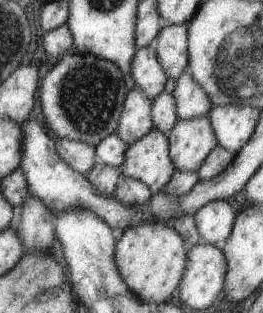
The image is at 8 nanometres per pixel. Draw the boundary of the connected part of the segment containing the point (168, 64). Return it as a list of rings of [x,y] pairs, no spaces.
[[[189,23],[165,24],[154,42],[158,60],[168,77],[176,79],[188,71]]]

